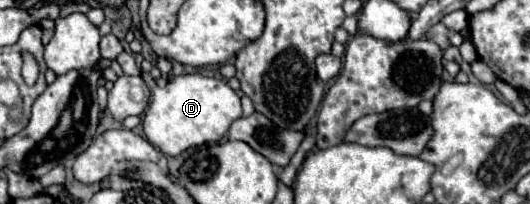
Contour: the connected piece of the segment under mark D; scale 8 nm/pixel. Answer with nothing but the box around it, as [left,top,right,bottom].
[143,73,243,155]

